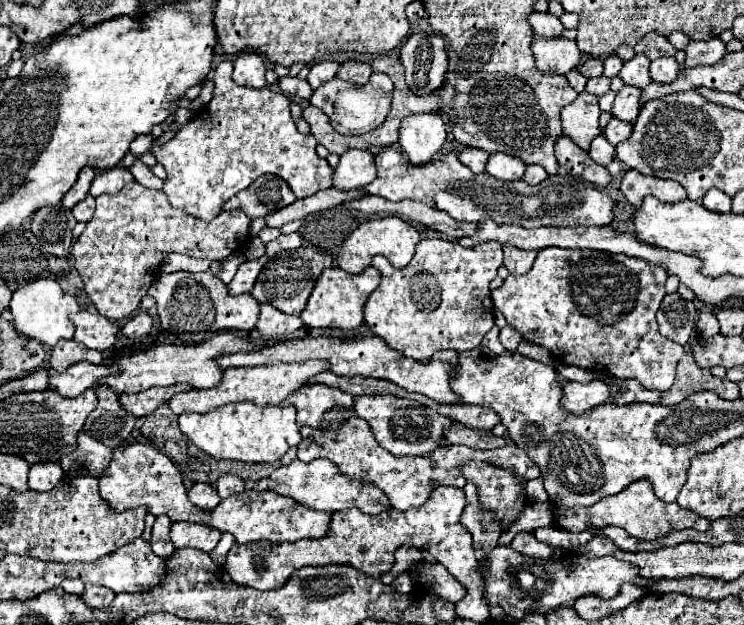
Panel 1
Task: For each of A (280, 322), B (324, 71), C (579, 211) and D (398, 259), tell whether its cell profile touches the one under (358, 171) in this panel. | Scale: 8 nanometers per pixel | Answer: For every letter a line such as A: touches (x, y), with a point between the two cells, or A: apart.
A: apart
B: apart
C: touches (375, 170)
D: apart

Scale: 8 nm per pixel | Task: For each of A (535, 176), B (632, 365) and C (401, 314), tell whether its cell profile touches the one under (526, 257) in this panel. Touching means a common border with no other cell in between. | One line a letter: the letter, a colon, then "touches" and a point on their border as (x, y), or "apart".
A: apart
B: touches (528, 270)
C: touches (503, 254)

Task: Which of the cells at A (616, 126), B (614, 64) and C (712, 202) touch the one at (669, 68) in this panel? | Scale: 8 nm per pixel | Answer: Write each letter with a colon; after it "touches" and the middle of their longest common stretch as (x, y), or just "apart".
A: apart
B: apart
C: apart

